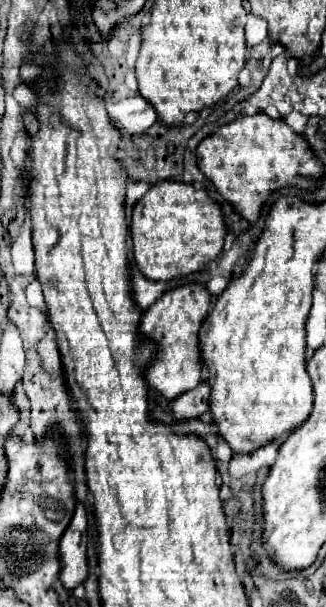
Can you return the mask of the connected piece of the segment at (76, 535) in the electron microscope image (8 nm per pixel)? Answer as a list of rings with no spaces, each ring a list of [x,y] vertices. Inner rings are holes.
[[[78,502],[72,520],[58,542],[60,582],[68,590],[74,590],[88,576],[86,546],[84,546],[86,542],[82,542],[84,532],[86,532],[86,510],[84,510],[84,504]]]

